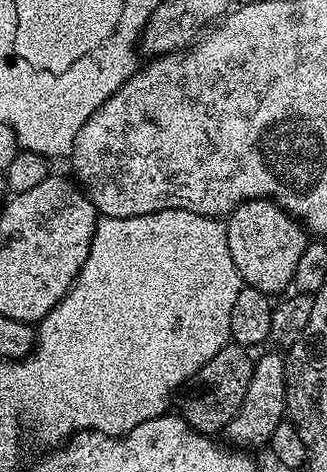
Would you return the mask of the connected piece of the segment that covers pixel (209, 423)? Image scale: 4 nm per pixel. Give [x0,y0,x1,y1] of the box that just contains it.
[178,342,253,434]

